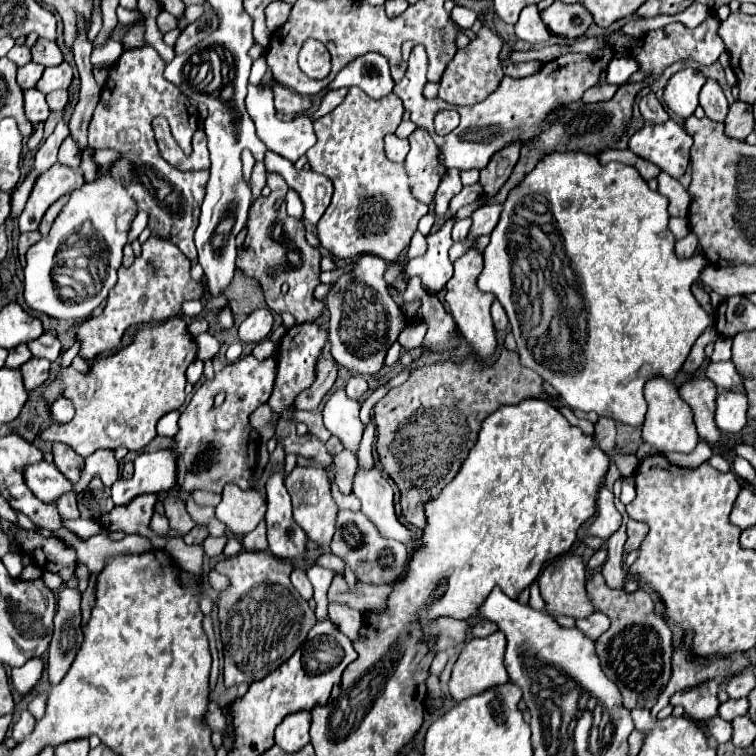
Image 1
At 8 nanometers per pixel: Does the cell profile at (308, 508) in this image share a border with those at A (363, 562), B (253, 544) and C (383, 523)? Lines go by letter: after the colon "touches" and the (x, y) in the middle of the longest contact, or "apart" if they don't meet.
A: touches (334, 529)
B: apart
C: apart

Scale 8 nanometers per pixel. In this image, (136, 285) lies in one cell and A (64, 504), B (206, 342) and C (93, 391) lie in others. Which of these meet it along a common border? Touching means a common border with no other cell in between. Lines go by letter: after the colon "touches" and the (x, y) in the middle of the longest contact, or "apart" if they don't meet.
A: apart
B: apart
C: touches (160, 321)

